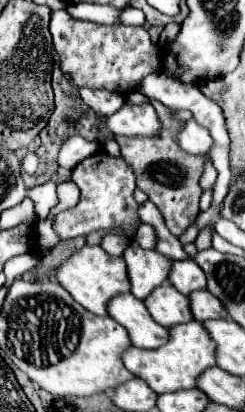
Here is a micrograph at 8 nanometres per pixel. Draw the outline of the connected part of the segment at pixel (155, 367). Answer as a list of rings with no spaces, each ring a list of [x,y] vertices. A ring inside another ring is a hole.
[[[196,320],[188,324],[176,324],[168,328],[168,342],[154,350],[142,350],[136,346],[130,346],[122,354],[124,366],[138,378],[142,378],[156,394],[172,392],[172,390],[184,390],[194,388],[198,374],[202,374],[206,368],[214,366],[214,344],[204,330],[204,326]]]

